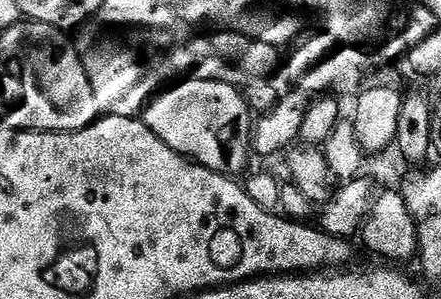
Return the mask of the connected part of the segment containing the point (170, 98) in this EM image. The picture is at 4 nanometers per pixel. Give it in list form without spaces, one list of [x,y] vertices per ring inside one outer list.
[[[188,78],[177,87],[173,87],[161,94],[154,96],[146,105],[143,112],[143,120],[146,126],[166,146],[177,151],[200,165],[203,165],[215,173],[223,176],[239,177],[249,165],[250,157],[253,157],[253,114],[249,109],[246,96],[231,84],[221,83],[215,80],[197,80]]]

